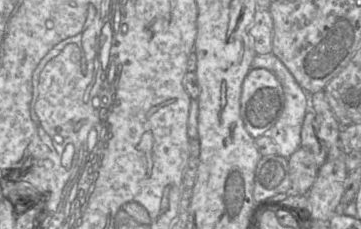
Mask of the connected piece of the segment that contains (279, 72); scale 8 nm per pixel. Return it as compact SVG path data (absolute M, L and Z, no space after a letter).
M273 53L256 55L251 68L264 68L271 71L283 87L284 108L275 124L264 135L270 136L275 142L276 154L288 159L301 147L301 128L310 107L311 97Z

